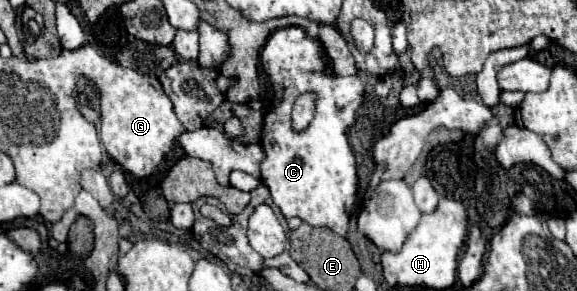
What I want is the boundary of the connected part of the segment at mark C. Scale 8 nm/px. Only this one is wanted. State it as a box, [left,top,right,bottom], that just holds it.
[259,28,363,236]

